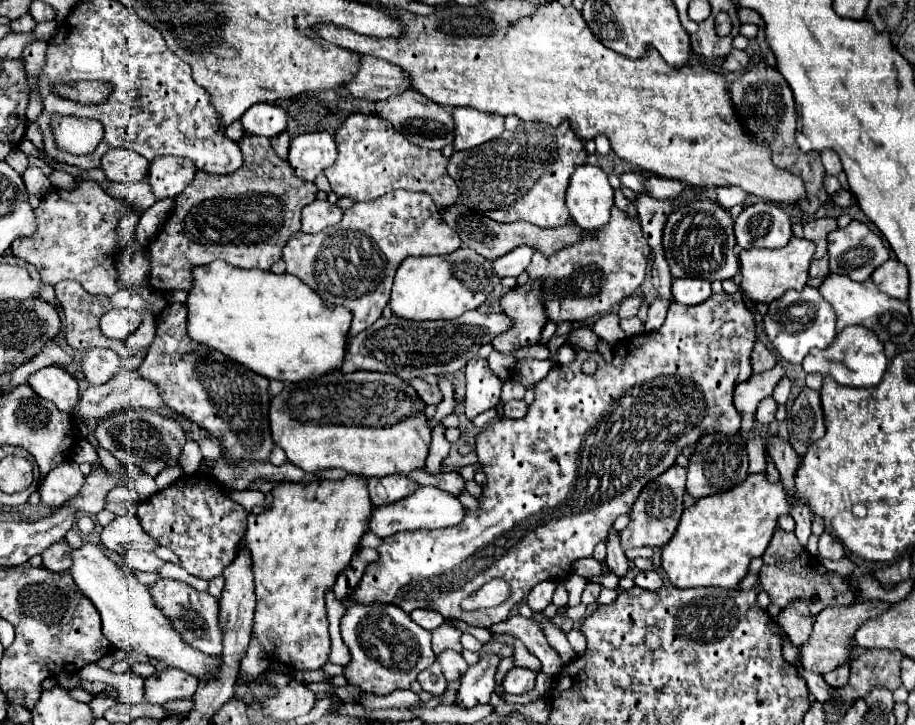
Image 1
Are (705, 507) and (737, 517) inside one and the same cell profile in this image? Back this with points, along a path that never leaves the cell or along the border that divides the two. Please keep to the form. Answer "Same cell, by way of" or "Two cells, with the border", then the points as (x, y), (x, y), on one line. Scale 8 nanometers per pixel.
Same cell, by way of (721, 510)

